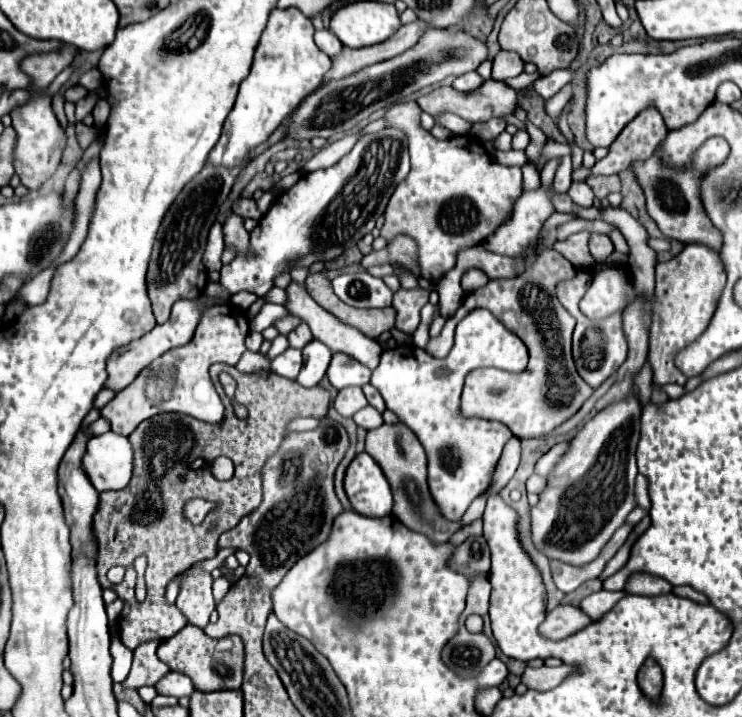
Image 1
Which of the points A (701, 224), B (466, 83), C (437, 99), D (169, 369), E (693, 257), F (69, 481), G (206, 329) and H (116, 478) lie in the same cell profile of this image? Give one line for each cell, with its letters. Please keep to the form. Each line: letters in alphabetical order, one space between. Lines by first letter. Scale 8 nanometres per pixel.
A
B
C
D G
E
F
H

